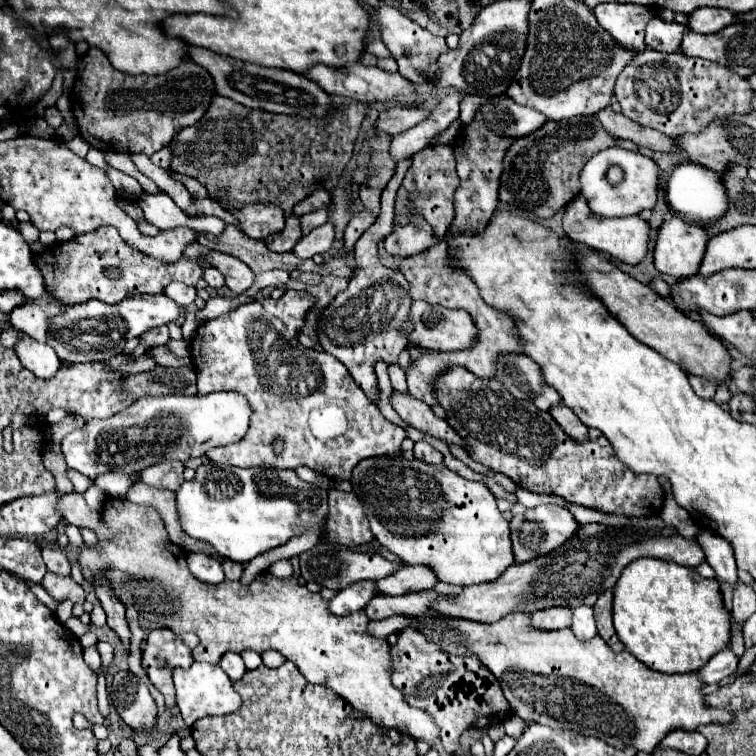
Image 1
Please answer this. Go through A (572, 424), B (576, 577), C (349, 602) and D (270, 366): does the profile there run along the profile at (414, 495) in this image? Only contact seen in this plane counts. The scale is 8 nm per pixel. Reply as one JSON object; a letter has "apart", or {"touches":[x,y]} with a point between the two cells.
{"A":"apart","B":{"touches":[490,581]},"C":"apart","D":{"touches":[364,459]}}

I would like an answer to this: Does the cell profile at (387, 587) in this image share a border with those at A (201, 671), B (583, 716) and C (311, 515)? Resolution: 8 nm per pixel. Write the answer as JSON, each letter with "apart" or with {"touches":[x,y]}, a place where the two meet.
{"A":"apart","B":{"touches":[404,593]},"C":"apart"}

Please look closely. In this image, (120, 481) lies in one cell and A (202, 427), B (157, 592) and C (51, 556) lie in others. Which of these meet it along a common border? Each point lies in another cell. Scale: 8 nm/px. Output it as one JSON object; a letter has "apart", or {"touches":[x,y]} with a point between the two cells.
{"A":{"touches":[115,471]},"B":{"touches":[115,497]},"C":"apart"}

